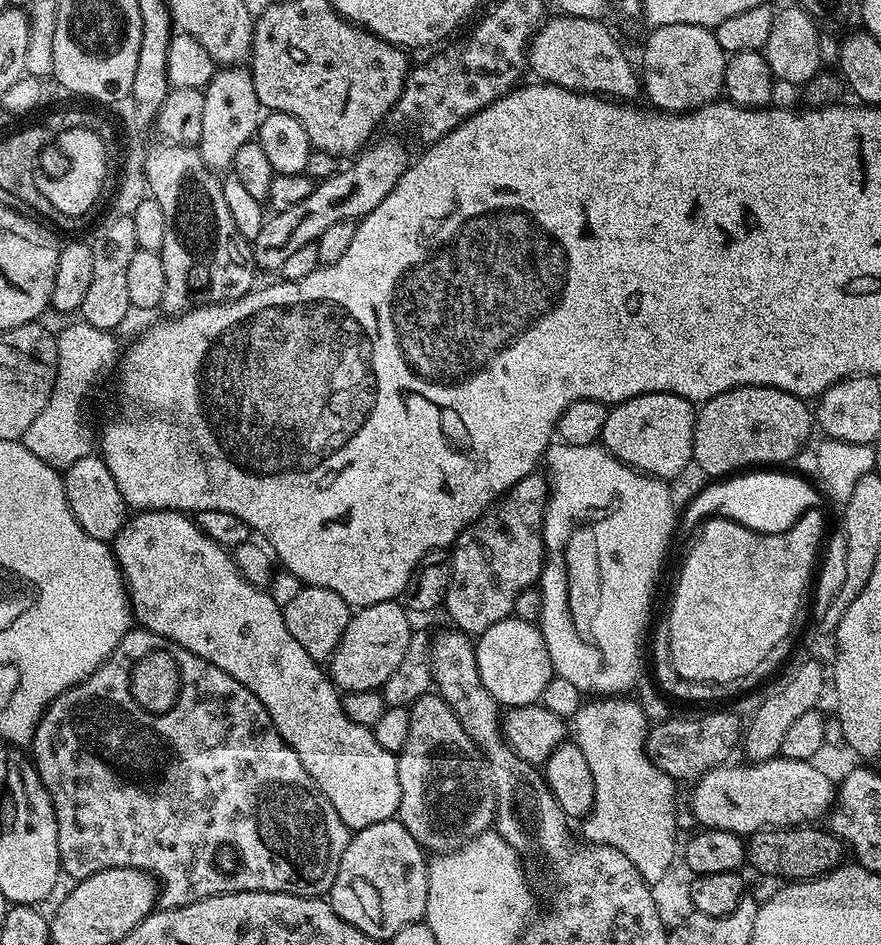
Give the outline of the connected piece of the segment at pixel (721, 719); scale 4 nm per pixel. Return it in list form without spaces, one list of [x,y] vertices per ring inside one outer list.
[[[708,712],[705,716],[696,716],[693,720],[671,718],[649,727],[644,742],[648,757],[667,776],[677,782],[694,782],[697,777],[709,772],[711,768],[721,767],[742,740],[742,720],[732,712]]]

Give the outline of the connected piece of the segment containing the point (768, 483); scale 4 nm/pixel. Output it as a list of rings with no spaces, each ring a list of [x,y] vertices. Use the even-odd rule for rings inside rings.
[[[758,470],[718,480],[700,491],[681,513],[677,533],[693,535],[707,519],[719,518],[738,521],[740,525],[762,533],[780,533],[788,529],[808,509],[819,507],[822,501],[819,491],[804,480],[784,474],[782,470]]]

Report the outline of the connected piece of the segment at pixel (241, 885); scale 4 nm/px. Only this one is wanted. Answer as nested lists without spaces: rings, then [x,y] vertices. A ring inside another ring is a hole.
[[[133,627],[104,659],[102,666],[94,670],[94,674],[90,674],[81,684],[67,688],[57,700],[52,701],[42,714],[36,733],[32,736],[30,756],[42,778],[42,786],[46,786],[46,790],[52,795],[52,805],[58,822],[58,854],[63,875],[72,876],[73,881],[78,881],[111,868],[137,868],[150,872],[162,885],[158,896],[160,908],[181,908],[191,901],[205,900],[207,896],[219,896],[221,892],[233,890],[285,892],[295,896],[320,898],[331,893],[338,866],[342,862],[342,854],[346,854],[350,830],[342,822],[342,818],[338,818],[338,810],[330,806],[330,798],[326,798],[314,778],[310,778],[296,751],[280,737],[258,697],[218,666],[146,628]],[[228,847],[236,851],[236,860],[240,863],[233,872],[231,854],[220,852]]]

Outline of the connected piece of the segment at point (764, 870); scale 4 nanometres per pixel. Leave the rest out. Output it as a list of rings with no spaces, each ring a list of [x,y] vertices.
[[[797,826],[794,828],[763,828],[761,832],[751,833],[746,840],[746,860],[749,865],[753,864],[758,871],[764,876],[777,876],[780,882],[803,882],[806,880],[814,880],[817,876],[825,876],[826,873],[834,871],[834,869],[841,867],[845,863],[844,856],[846,857],[846,845],[838,839],[831,832],[831,830],[825,830],[820,826]]]

